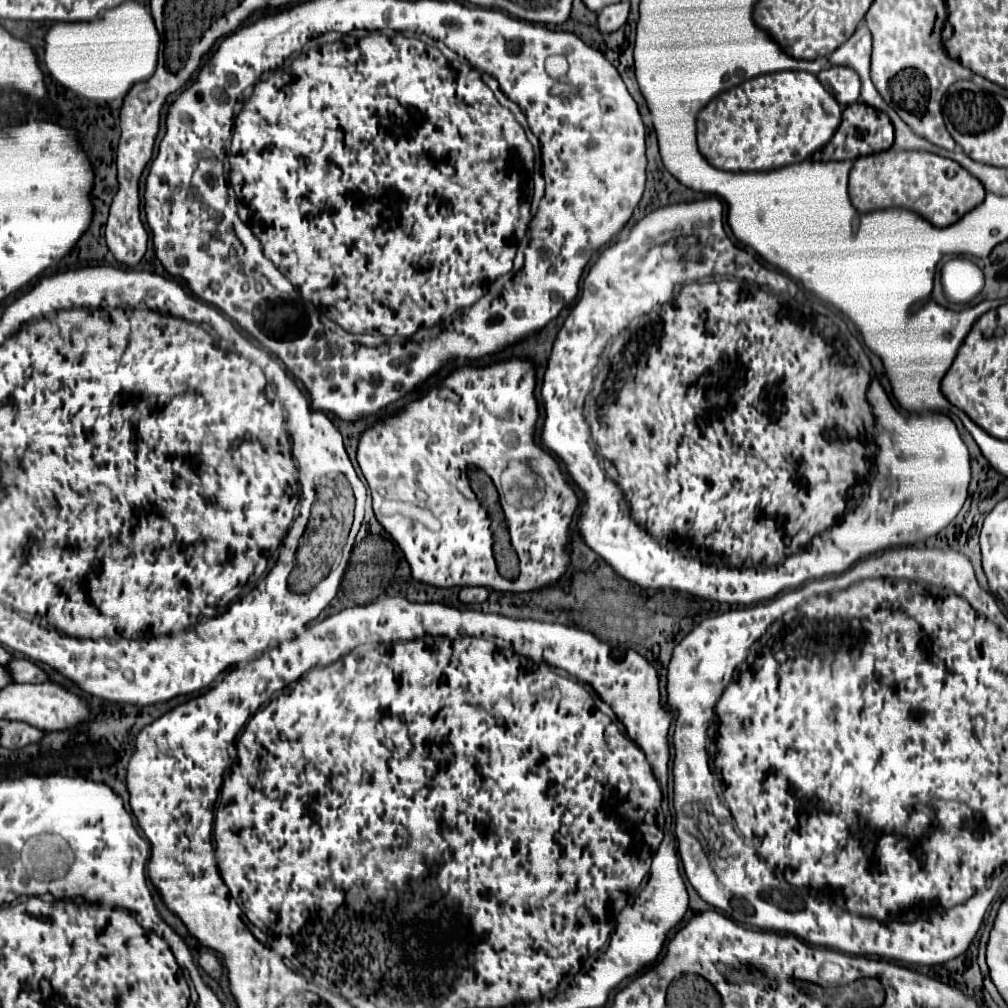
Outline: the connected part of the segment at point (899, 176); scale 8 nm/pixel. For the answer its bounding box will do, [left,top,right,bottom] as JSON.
[850,151,984,227]

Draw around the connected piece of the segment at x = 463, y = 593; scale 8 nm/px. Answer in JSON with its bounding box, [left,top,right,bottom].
[458,587,488,603]

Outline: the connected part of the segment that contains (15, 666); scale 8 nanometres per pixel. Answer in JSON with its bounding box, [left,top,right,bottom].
[6,657,48,683]

